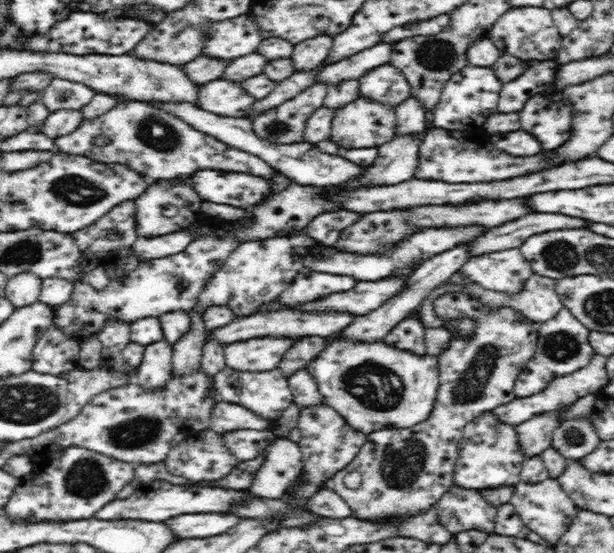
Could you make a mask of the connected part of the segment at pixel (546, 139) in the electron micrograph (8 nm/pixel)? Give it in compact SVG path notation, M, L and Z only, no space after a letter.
M551 85L547 90L531 97L521 112L518 113L520 129L528 131L539 141L542 151L551 151L563 145L570 136L571 118L573 118L573 104L565 99L564 93L553 88Z

